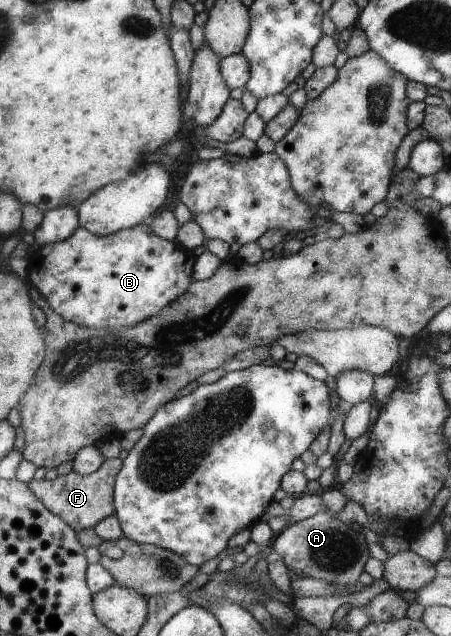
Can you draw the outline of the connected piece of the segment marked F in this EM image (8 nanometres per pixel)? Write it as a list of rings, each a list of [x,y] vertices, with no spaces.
[[[119,458],[105,459],[96,471],[82,475],[74,470],[66,475],[59,475],[51,480],[33,478],[27,482],[32,493],[45,505],[50,513],[57,514],[74,529],[92,528],[98,521],[115,513],[113,505],[113,485],[117,473],[121,471],[122,461]]]

